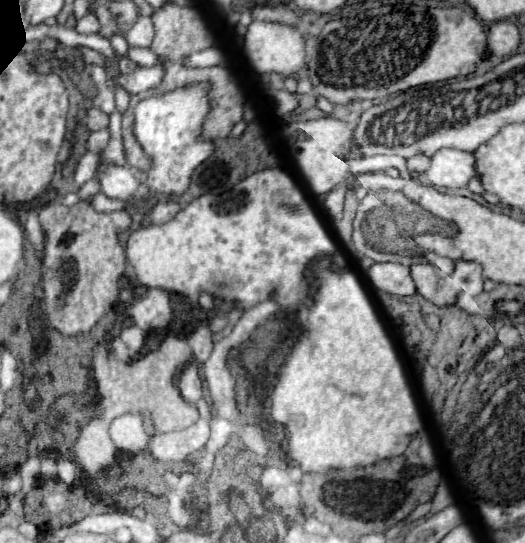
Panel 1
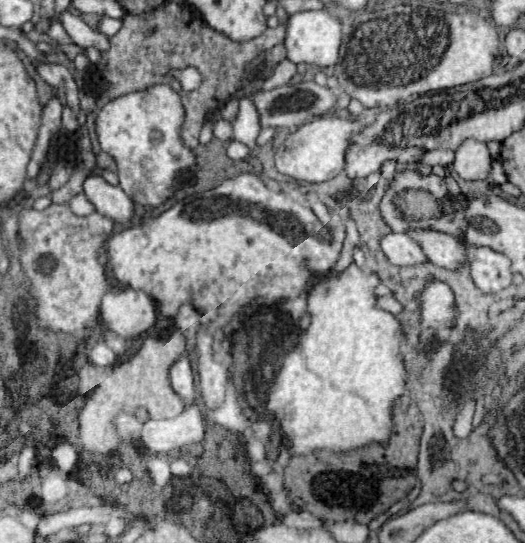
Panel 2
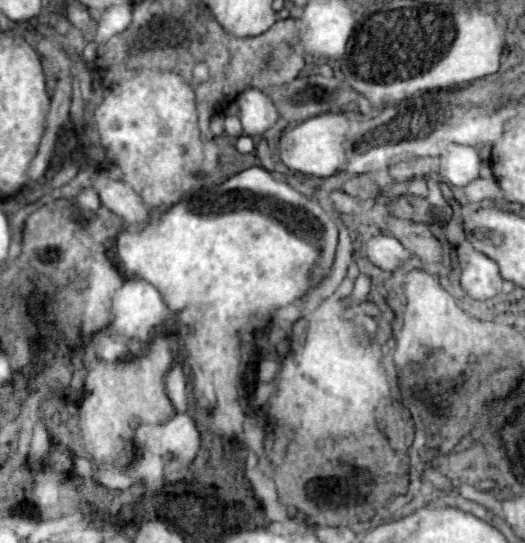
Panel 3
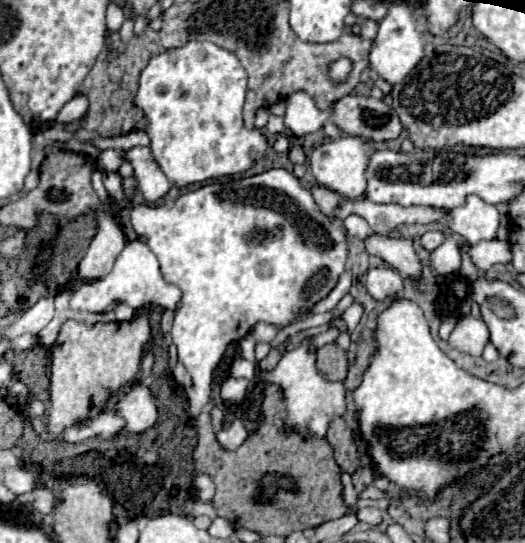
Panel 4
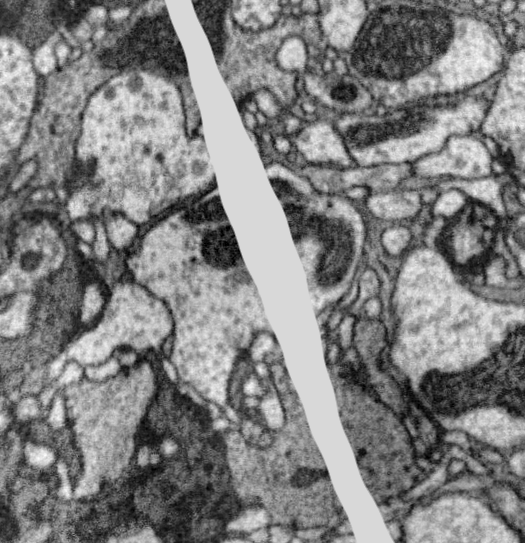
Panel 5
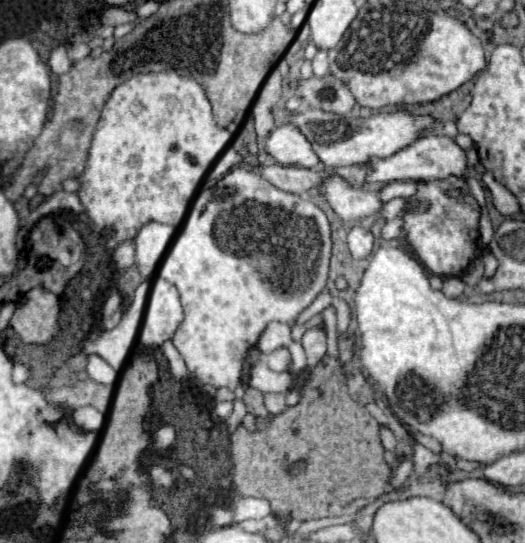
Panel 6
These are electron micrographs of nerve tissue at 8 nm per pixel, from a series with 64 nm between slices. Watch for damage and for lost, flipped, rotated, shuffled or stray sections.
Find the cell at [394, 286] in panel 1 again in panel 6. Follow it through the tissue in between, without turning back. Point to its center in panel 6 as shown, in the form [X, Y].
[360, 243]

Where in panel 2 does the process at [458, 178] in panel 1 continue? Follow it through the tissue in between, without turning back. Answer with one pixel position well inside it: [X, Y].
[473, 161]

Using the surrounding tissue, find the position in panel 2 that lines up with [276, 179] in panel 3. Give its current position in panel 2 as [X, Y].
[268, 185]

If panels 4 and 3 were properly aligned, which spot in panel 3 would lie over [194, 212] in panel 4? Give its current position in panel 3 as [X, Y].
[180, 233]

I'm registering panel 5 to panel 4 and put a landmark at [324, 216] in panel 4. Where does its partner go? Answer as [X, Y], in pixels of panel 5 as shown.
[327, 193]

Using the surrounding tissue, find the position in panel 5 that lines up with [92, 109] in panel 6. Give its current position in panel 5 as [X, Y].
[76, 107]

